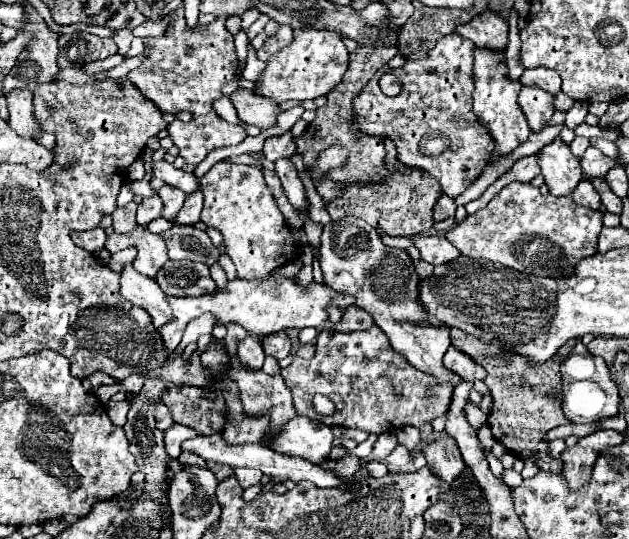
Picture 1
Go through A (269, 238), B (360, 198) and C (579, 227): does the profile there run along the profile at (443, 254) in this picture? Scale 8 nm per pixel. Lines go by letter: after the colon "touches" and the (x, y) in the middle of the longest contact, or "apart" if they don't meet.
A: apart
B: touches (421, 233)
C: touches (451, 243)

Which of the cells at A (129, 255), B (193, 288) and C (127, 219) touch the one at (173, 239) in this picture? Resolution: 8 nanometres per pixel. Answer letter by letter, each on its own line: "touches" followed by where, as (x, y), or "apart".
A: apart
B: touches (190, 260)
C: apart

